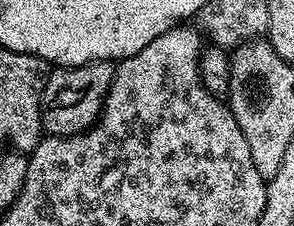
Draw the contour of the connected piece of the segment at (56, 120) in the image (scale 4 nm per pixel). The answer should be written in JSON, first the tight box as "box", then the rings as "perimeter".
{"box":[41,61,113,137],"perimeter":[[[92,61],[75,67],[57,67],[50,72],[41,96],[41,123],[46,134],[71,137],[96,125],[113,82],[112,61]]]}

